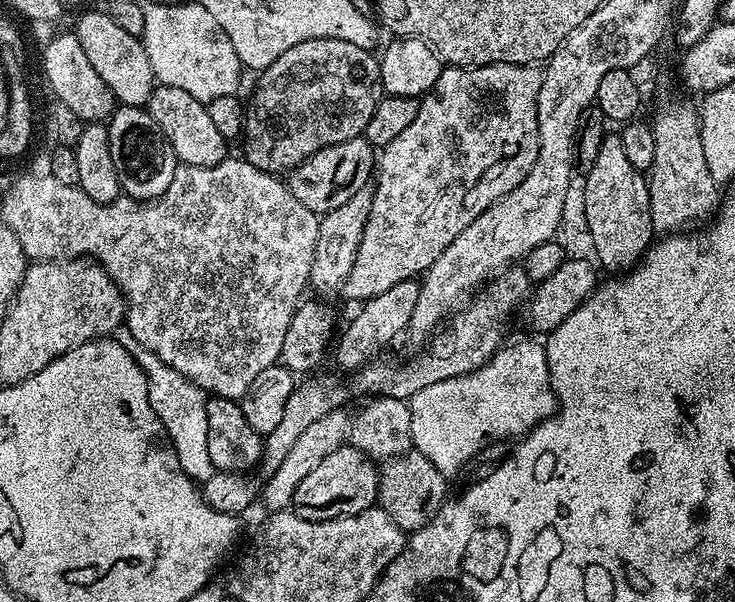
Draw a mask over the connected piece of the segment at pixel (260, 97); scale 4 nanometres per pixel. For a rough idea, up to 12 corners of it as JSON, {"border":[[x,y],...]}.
{"border":[[310,38],[263,68],[242,156],[287,174],[363,136],[379,59]]}

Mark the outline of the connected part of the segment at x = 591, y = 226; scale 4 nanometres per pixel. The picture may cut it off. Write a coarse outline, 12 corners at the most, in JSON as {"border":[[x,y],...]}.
{"border":[[605,135],[583,177],[601,269],[636,267],[654,243],[645,173]]}

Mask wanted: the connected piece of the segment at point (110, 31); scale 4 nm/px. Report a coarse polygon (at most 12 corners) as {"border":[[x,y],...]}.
{"border":[[104,10],[74,25],[116,101],[145,107],[157,80],[141,37]]}

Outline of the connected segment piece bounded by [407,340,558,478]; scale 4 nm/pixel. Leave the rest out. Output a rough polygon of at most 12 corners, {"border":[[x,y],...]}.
{"border":[[544,344],[503,345],[408,400],[415,451],[453,478],[558,408]]}

